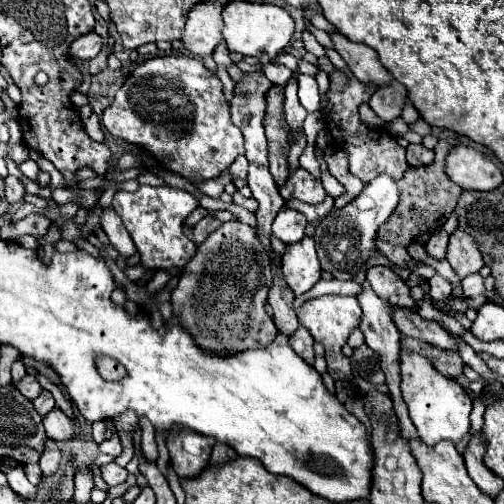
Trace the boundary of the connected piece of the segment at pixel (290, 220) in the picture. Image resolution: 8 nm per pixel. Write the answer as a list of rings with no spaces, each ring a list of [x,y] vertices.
[[[283,207],[273,221],[273,235],[283,243],[291,245],[305,237],[305,227],[307,227],[307,219],[303,213]]]

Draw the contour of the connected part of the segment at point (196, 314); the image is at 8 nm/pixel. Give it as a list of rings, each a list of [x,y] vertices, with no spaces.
[[[237,219],[223,223],[217,227],[203,245],[199,245],[193,259],[183,267],[179,285],[171,293],[173,313],[179,317],[189,331],[193,331],[193,337],[201,347],[213,353],[221,355],[233,355],[237,351],[245,351],[249,347],[259,347],[265,343],[271,343],[277,335],[277,327],[273,319],[265,313],[267,303],[267,291],[269,283],[273,281],[271,269],[269,269],[269,253],[261,247],[261,241],[257,239],[257,233],[251,225],[241,223]]]

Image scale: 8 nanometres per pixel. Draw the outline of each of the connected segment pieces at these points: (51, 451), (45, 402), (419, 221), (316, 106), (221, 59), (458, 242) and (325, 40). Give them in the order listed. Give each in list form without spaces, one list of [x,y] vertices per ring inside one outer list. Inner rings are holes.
[[[49,439],[49,441],[45,443],[45,449],[43,449],[43,455],[41,455],[41,461],[39,461],[41,471],[43,471],[45,477],[49,477],[49,475],[55,473],[55,469],[61,465],[61,457],[63,457],[63,455],[61,455],[59,445]]]
[[[43,391],[43,393],[33,401],[33,405],[35,405],[35,409],[37,409],[39,415],[47,415],[49,411],[55,409],[55,399],[53,399],[53,395],[51,395],[49,391]]]
[[[441,139],[435,145],[435,161],[429,167],[409,167],[405,175],[399,179],[399,191],[401,199],[391,217],[379,227],[377,237],[375,237],[375,247],[385,253],[389,261],[393,261],[399,267],[407,267],[407,245],[417,241],[417,243],[427,243],[427,239],[447,221],[451,211],[455,209],[463,189],[449,179],[445,173],[445,159],[451,151],[451,143],[447,139]]]
[[[299,75],[297,81],[299,81],[299,101],[301,101],[301,105],[303,105],[309,113],[319,111],[319,109],[321,109],[321,97],[319,97],[319,91],[317,91],[317,81],[315,81],[315,77]]]
[[[225,41],[217,45],[217,49],[215,49],[215,53],[213,53],[213,59],[215,59],[217,65],[223,65],[223,67],[233,65],[233,61],[231,61],[231,57],[229,57],[229,49],[225,47]]]
[[[455,229],[455,233],[449,239],[447,261],[451,263],[451,267],[461,279],[471,273],[477,273],[485,265],[475,239],[461,229]]]
[[[303,17],[305,25],[306,25],[306,29],[312,33],[315,38],[317,39],[317,41],[323,45],[323,47],[325,48],[330,48],[330,49],[334,49],[333,44],[331,42],[331,38],[328,32],[320,30],[315,28],[308,19],[306,19],[305,17]]]

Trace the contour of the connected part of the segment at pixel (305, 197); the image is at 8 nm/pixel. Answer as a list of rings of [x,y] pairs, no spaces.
[[[301,167],[297,169],[297,173],[289,175],[285,187],[279,187],[279,193],[285,201],[291,201],[295,197],[295,199],[299,199],[303,203],[311,203],[311,205],[317,205],[327,197],[323,183]]]

